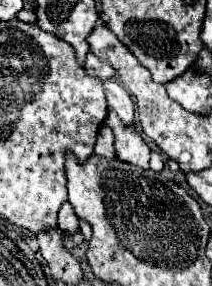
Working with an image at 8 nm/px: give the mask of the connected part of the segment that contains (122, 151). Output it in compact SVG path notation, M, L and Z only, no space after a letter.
M109 111L105 125L109 125L115 133L115 145L117 145L117 157L125 163L137 165L141 169L149 169L149 145L139 137L139 133L135 129L125 129L119 123L117 113Z

